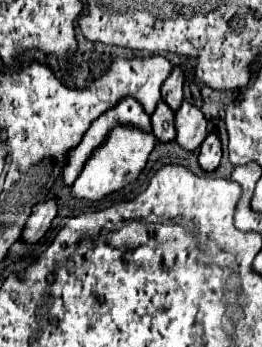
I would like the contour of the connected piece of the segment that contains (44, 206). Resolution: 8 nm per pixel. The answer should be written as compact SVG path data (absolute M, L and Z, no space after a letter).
M50 196L48 200L38 202L24 226L24 232L22 232L24 240L38 242L50 228L50 222L54 220L56 210L58 210L58 196Z

